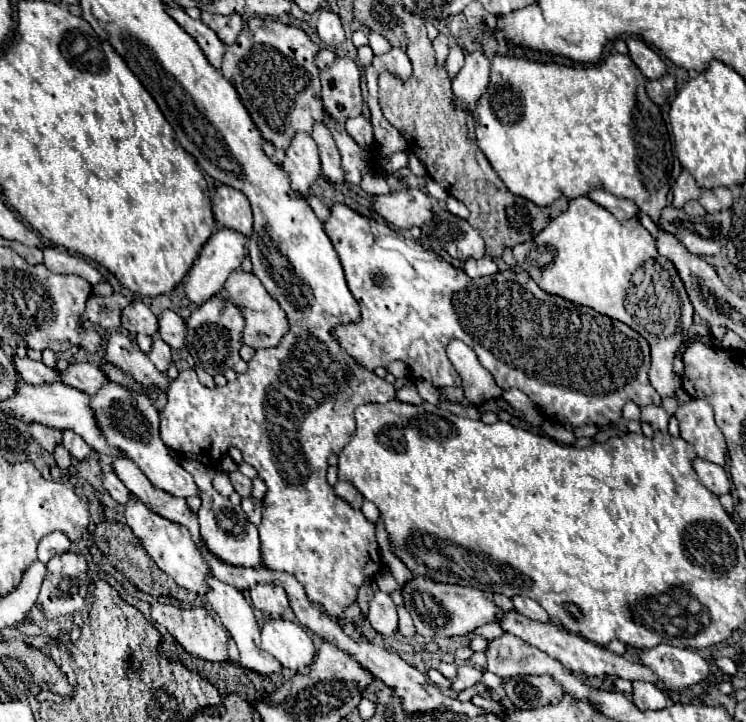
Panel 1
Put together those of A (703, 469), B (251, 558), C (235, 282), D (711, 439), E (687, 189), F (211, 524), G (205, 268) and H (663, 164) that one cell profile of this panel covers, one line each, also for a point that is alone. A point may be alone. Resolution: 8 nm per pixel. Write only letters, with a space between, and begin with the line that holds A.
A
B F
C
D
E
G
H

